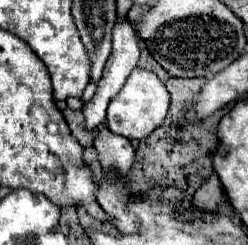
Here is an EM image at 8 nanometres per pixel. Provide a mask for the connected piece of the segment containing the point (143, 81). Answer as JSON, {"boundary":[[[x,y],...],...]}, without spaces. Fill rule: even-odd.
{"boundary":[[[135,68],[121,92],[111,100],[109,104],[109,114],[107,114],[107,126],[113,134],[125,136],[129,140],[141,140],[147,138],[165,118],[169,108],[169,92],[165,84],[149,70]]]}

